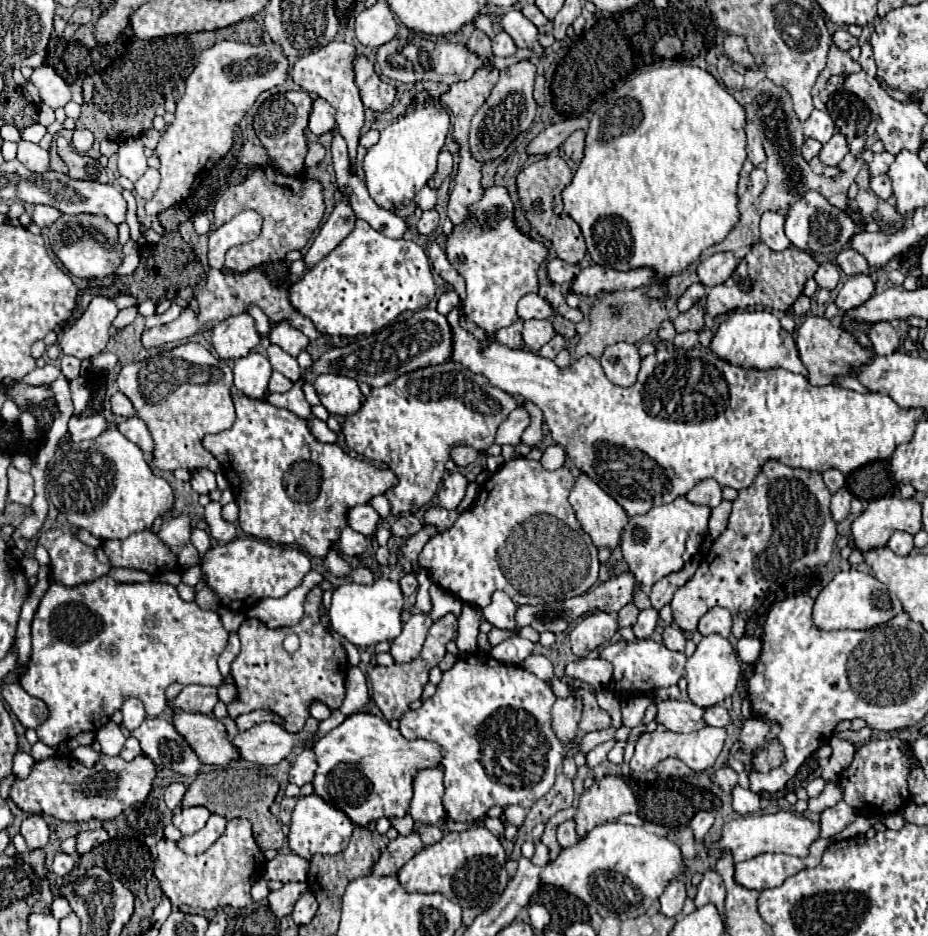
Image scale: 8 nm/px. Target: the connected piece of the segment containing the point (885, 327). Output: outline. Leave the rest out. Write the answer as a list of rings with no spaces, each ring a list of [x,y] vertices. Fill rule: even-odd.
[[[878,322],[870,330],[870,340],[874,346],[874,352],[880,354],[892,354],[900,348],[900,336],[898,332],[890,326],[890,322]]]

